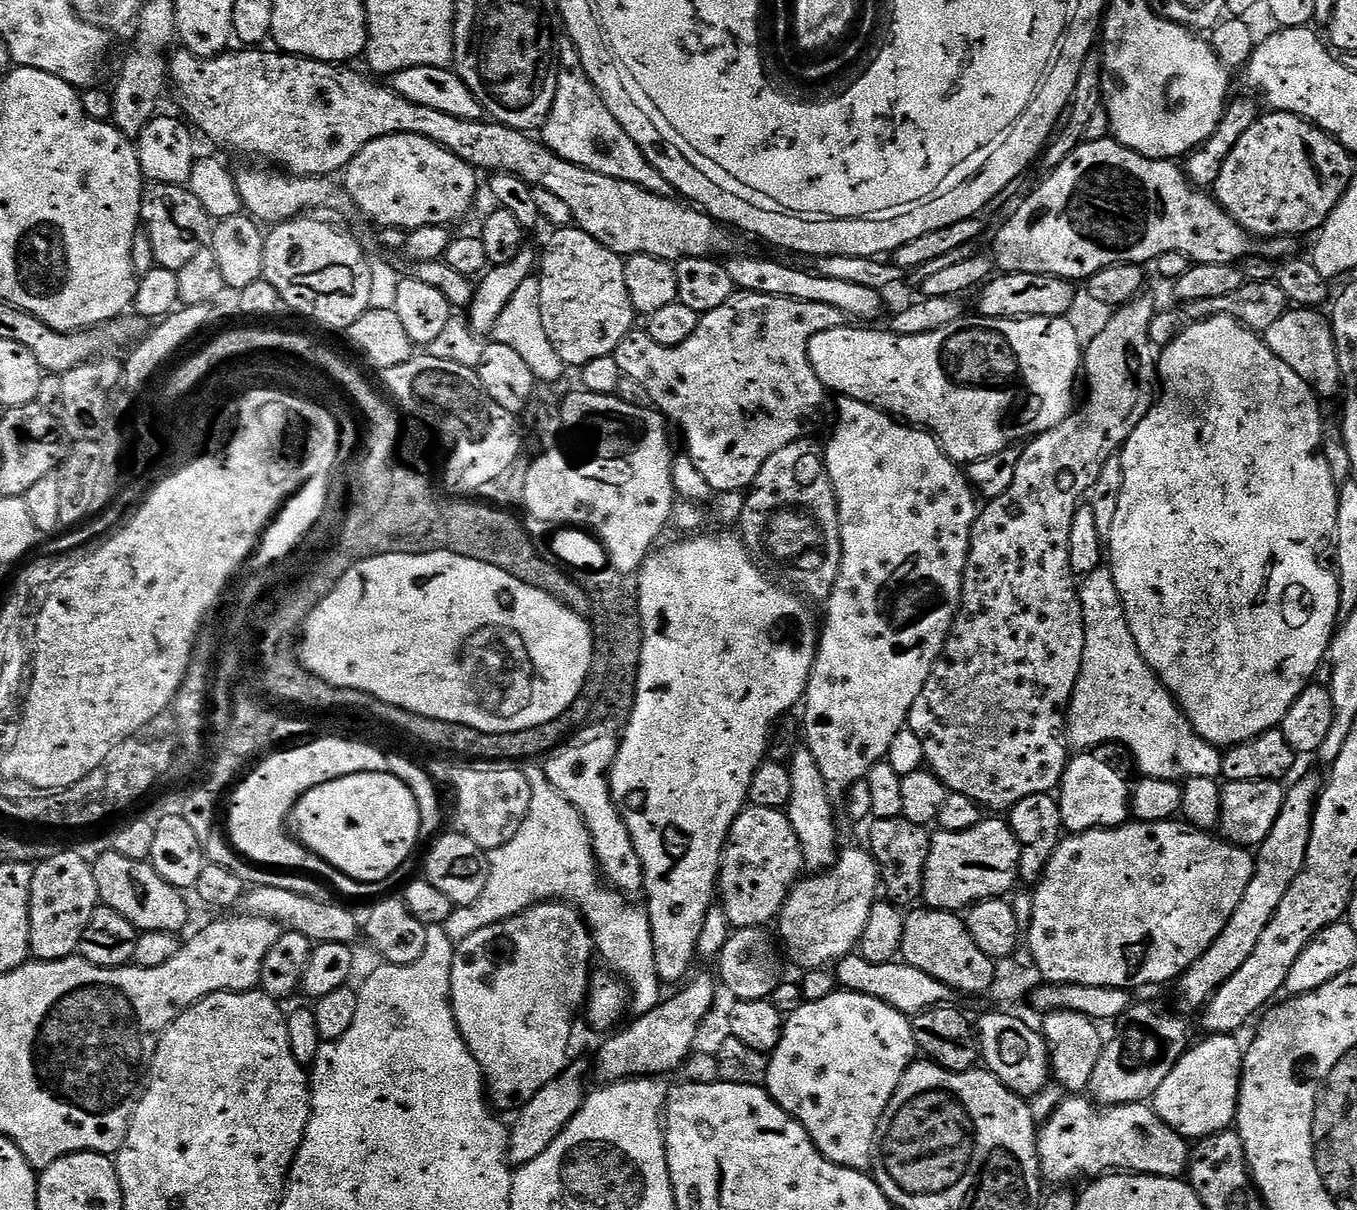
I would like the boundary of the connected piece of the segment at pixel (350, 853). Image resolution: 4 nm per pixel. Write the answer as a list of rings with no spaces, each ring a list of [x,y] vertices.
[[[363,772],[314,786],[296,803],[290,817],[294,835],[305,848],[342,874],[363,884],[384,884],[407,862],[420,840],[419,803],[407,783],[390,772]]]

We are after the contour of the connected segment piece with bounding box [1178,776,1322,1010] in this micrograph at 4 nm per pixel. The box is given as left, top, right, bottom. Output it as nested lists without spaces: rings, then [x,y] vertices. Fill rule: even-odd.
[[[1304,776],[1292,785],[1287,785],[1276,821],[1268,836],[1255,849],[1256,869],[1250,878],[1250,886],[1246,886],[1246,894],[1242,894],[1242,902],[1238,902],[1238,910],[1230,914],[1222,934],[1214,938],[1202,958],[1194,961],[1178,978],[1182,1007],[1203,1009],[1217,988],[1224,985],[1226,978],[1233,976],[1246,963],[1246,958],[1254,954],[1254,946],[1258,946],[1258,938],[1270,922],[1278,902],[1282,902],[1286,890],[1304,868],[1308,835],[1312,829],[1312,813],[1316,810],[1316,801],[1321,791],[1322,780],[1316,776]]]

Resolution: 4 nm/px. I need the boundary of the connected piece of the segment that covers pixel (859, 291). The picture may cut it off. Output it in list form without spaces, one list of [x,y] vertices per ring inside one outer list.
[[[733,255],[727,259],[725,268],[735,289],[752,293],[770,294],[774,297],[790,297],[795,300],[825,303],[840,309],[846,316],[868,319],[876,317],[882,308],[882,295],[877,289],[856,286],[850,282],[822,278],[811,271],[804,272],[766,258],[750,258]]]

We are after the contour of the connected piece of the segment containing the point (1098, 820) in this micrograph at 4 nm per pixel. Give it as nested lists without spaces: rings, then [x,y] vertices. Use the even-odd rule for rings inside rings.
[[[1076,754],[1064,767],[1064,777],[1060,780],[1058,803],[1060,805],[1060,822],[1063,831],[1068,834],[1088,832],[1091,828],[1116,828],[1130,820],[1130,784],[1112,764],[1107,764],[1100,754]]]

